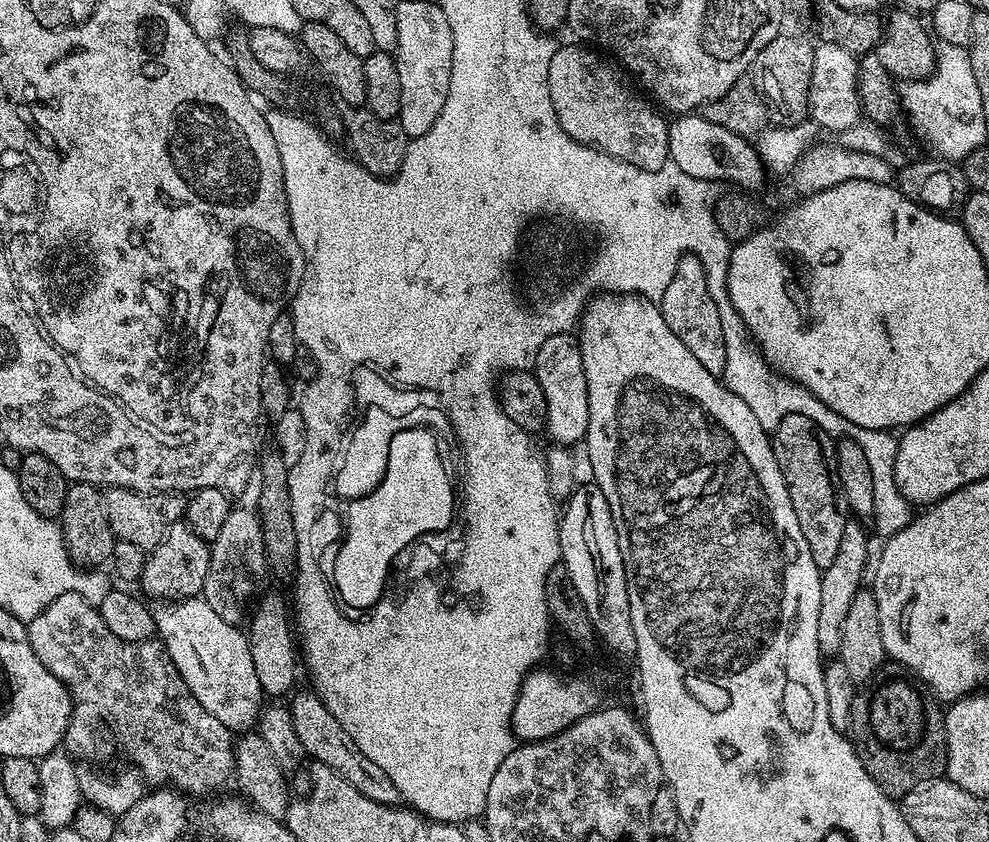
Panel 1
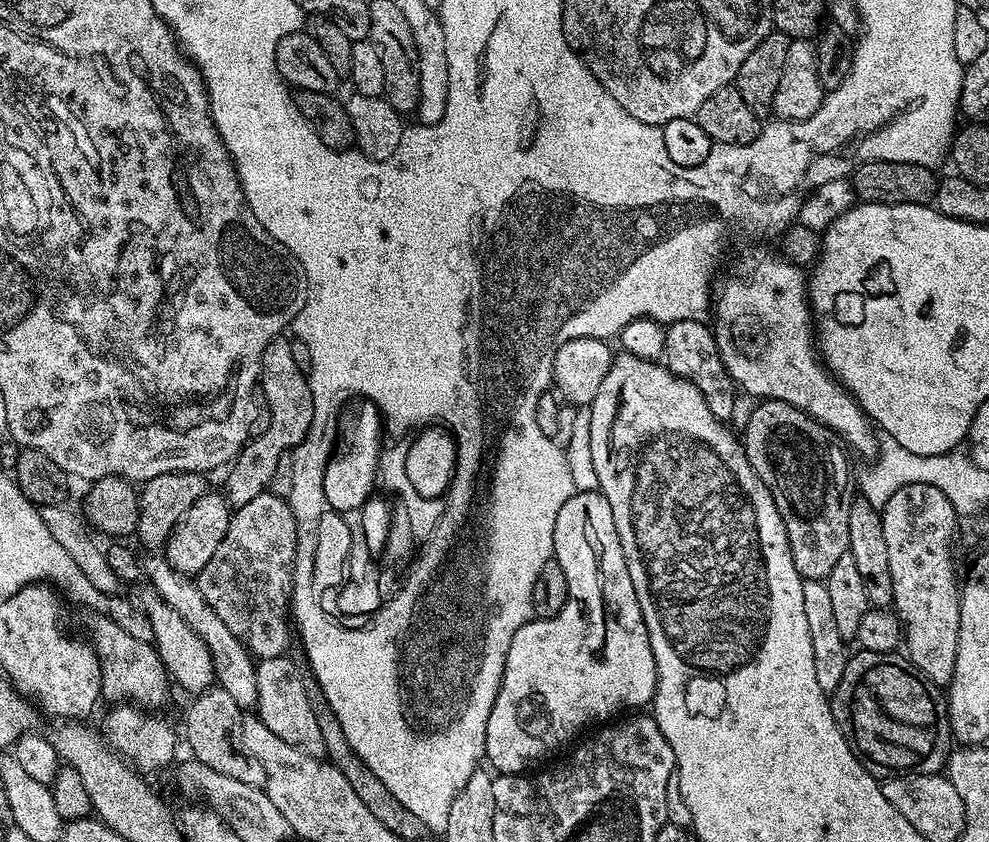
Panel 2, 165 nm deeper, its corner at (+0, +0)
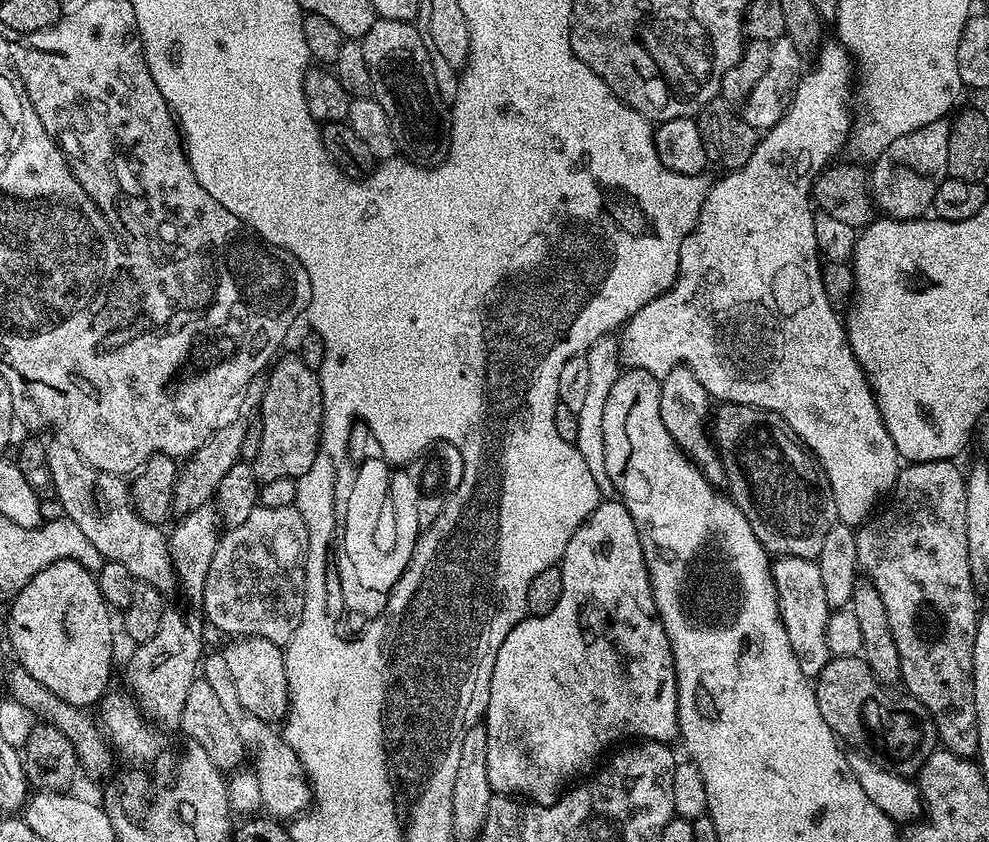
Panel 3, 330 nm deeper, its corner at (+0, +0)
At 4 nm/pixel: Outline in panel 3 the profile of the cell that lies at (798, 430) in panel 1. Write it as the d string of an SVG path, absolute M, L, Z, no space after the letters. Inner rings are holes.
M724 402L719 407L720 409L717 412L715 409L714 412L714 420L716 416L714 444L718 449L719 459L721 456L725 466L733 468L733 480L729 482L729 490L727 489L731 499L739 505L761 546L768 553L777 557L797 556L803 560L815 560L820 555L822 546L826 546L826 534L830 534L832 527L838 523L832 487L828 485L819 460L796 439L791 426L778 414L749 404Z

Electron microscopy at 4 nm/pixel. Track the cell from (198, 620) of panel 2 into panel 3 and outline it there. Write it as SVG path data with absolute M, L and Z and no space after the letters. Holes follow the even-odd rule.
M54 442L48 444L48 461L50 462L50 474L56 487L55 499L60 500L64 507L63 515L74 522L94 542L94 547L100 551L105 560L122 562L126 570L136 581L142 584L149 584L159 590L159 592L171 593L174 588L174 577L172 574L172 559L168 553L168 536L163 527L146 522L136 513L136 507L132 504L132 493L127 483L123 484L121 477L115 472L103 472L94 466L84 462L82 454L74 450L67 442Z

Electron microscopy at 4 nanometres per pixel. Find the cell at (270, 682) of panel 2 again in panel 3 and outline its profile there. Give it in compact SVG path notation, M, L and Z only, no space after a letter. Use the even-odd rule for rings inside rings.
M257 636L236 638L231 643L229 648L223 649L223 653L226 666L230 669L230 678L234 678L234 690L238 694L238 702L242 702L244 709L257 716L259 720L283 721L287 717L290 701L281 645Z

